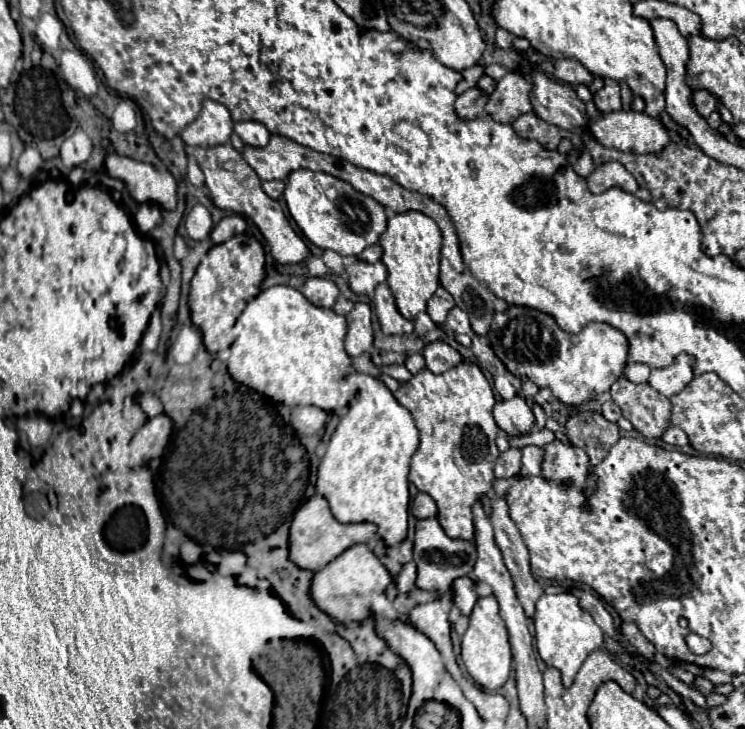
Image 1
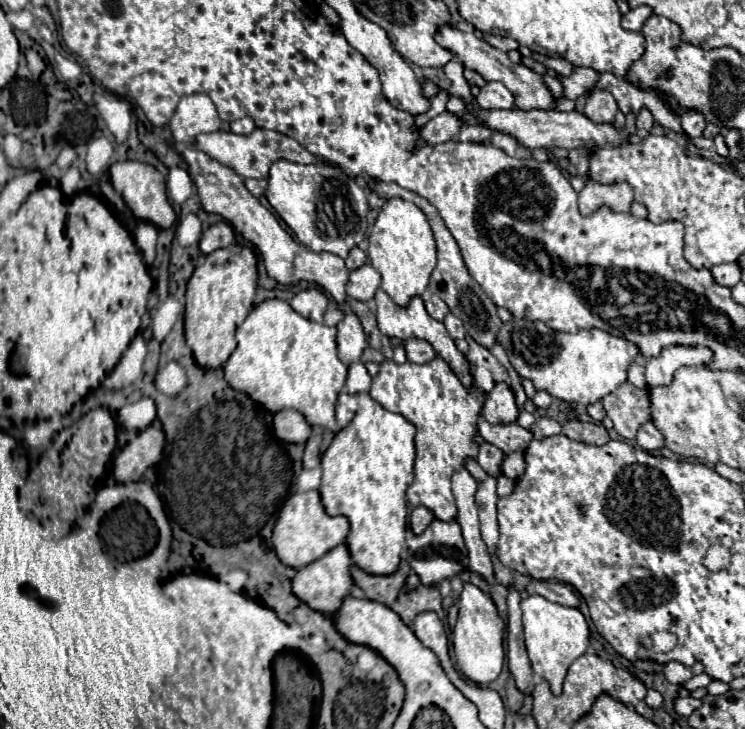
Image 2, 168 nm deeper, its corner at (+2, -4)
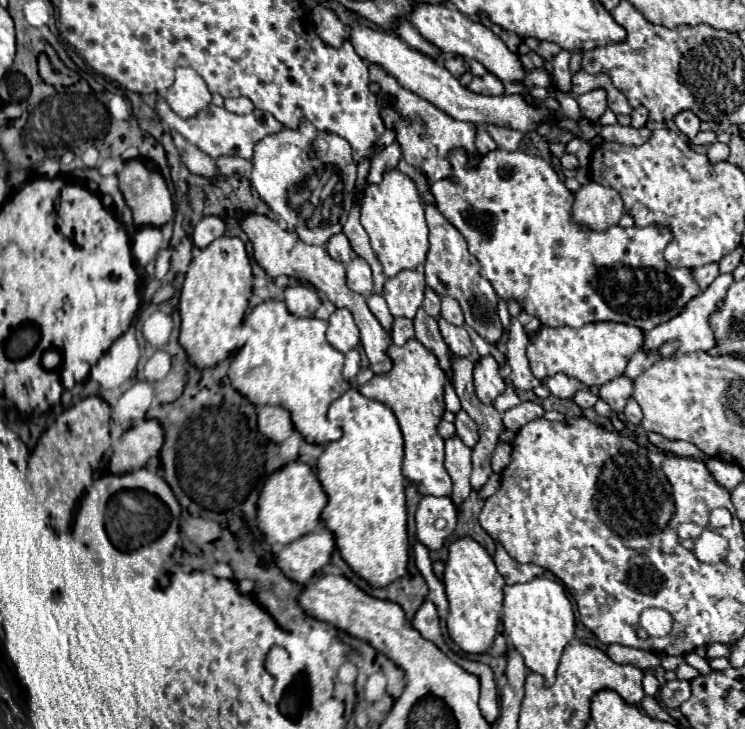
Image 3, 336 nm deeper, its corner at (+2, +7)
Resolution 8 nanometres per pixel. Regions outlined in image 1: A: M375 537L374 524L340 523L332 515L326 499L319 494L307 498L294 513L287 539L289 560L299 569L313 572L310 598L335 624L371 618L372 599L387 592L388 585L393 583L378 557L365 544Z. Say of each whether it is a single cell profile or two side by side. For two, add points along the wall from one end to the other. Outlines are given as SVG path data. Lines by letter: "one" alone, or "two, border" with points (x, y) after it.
A: two, border (364, 544), (362, 542), (355, 542), (324, 566), (313, 572)

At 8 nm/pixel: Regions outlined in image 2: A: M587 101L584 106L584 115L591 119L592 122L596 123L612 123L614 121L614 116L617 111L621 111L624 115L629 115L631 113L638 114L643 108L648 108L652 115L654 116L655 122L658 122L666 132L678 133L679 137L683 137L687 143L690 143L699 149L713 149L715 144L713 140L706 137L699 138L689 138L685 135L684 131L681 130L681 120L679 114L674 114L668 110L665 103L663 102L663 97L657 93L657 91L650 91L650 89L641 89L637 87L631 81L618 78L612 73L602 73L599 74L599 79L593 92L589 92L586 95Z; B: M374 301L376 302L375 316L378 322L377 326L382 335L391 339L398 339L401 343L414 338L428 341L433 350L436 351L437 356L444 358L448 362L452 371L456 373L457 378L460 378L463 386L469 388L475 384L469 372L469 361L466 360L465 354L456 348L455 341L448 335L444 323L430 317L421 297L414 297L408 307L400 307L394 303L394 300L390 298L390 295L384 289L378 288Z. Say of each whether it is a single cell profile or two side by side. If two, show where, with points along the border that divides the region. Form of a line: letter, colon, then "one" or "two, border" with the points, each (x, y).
A: two, border (595, 89), (607, 90), (619, 109)
B: one

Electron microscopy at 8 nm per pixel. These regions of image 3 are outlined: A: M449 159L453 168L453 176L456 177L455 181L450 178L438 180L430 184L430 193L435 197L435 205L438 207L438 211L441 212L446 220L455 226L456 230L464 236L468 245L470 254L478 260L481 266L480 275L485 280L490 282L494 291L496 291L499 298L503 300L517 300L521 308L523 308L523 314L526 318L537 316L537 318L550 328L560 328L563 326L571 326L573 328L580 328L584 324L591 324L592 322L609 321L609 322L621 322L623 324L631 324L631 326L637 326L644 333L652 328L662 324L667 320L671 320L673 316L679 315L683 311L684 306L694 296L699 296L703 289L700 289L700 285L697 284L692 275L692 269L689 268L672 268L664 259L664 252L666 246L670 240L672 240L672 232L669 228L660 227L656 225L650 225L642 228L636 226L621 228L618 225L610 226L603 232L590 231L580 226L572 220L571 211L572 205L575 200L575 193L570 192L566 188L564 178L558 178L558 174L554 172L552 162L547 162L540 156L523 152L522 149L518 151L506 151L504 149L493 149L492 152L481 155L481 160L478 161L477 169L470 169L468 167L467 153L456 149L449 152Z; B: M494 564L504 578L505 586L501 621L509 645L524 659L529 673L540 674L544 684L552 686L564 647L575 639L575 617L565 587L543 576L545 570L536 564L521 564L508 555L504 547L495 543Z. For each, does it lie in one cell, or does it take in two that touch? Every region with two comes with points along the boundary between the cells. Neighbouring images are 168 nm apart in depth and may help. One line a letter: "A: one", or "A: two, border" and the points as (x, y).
A: one
B: two, border (542, 576), (538, 575), (527, 581), (505, 585)

